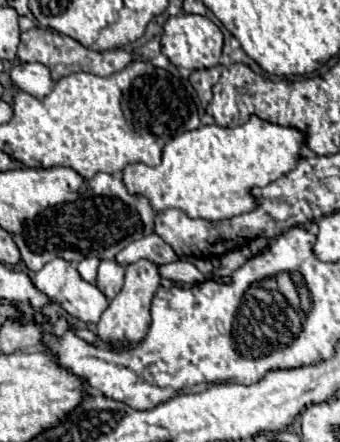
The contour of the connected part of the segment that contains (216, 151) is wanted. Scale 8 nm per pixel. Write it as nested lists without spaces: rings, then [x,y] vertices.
[[[250,116],[250,120],[236,128],[222,128],[218,124],[200,126],[192,132],[184,132],[168,142],[162,152],[162,162],[158,166],[146,164],[128,164],[124,168],[124,184],[134,194],[144,194],[156,212],[166,208],[184,210],[190,218],[202,220],[224,220],[238,214],[246,214],[258,208],[258,198],[252,194],[252,188],[264,188],[270,182],[282,178],[290,170],[296,168],[300,150],[306,146],[306,134],[296,128],[286,128],[280,124],[270,124],[260,120],[258,116]]]

